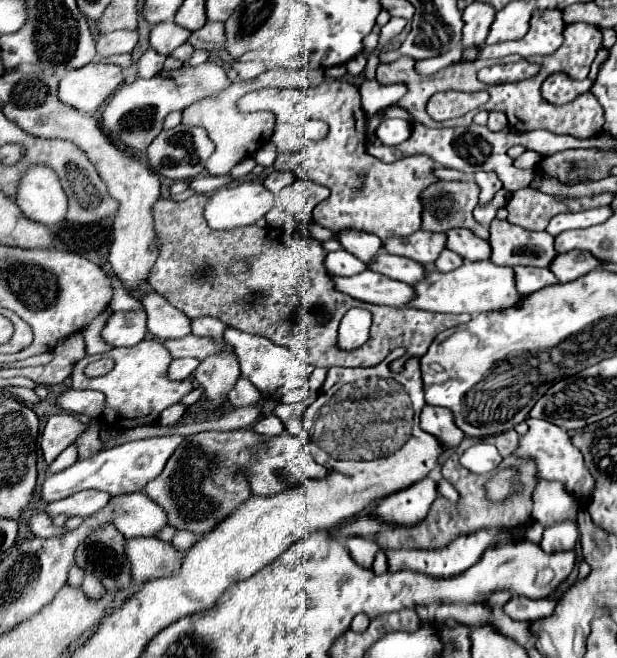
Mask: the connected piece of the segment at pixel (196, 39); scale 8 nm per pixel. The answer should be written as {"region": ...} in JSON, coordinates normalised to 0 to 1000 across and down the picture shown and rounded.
{"region":[[[335,32],[332,41],[326,41],[323,47],[310,50],[306,65],[316,74],[332,74],[332,78],[358,78],[365,68],[365,38],[361,35],[342,35]]]}

